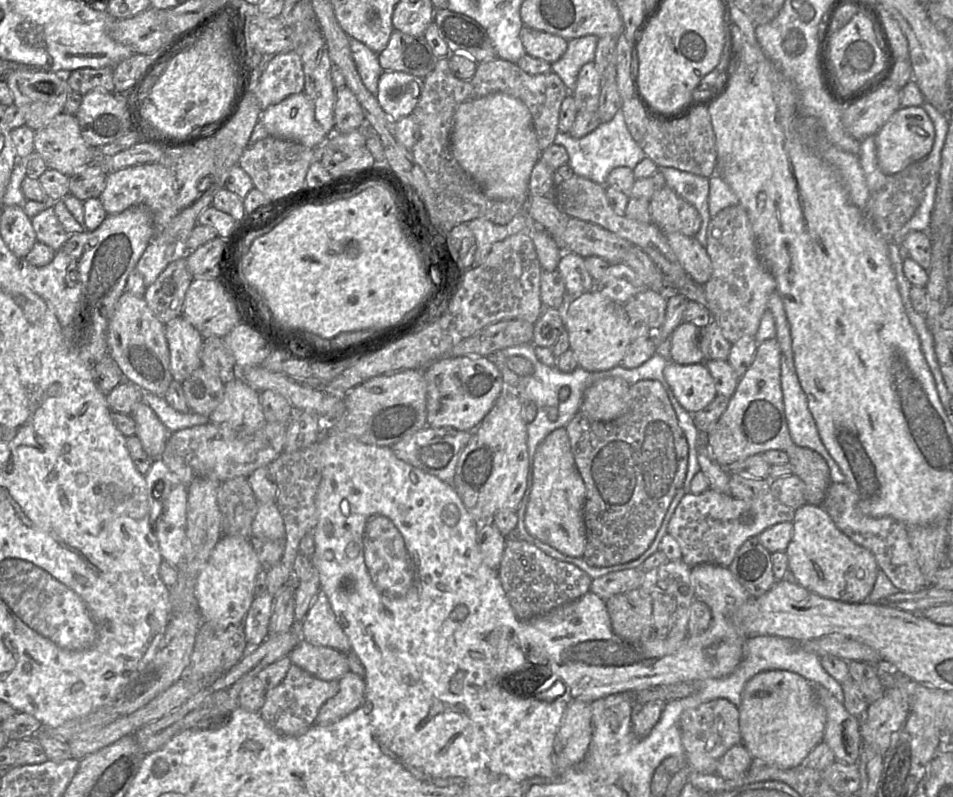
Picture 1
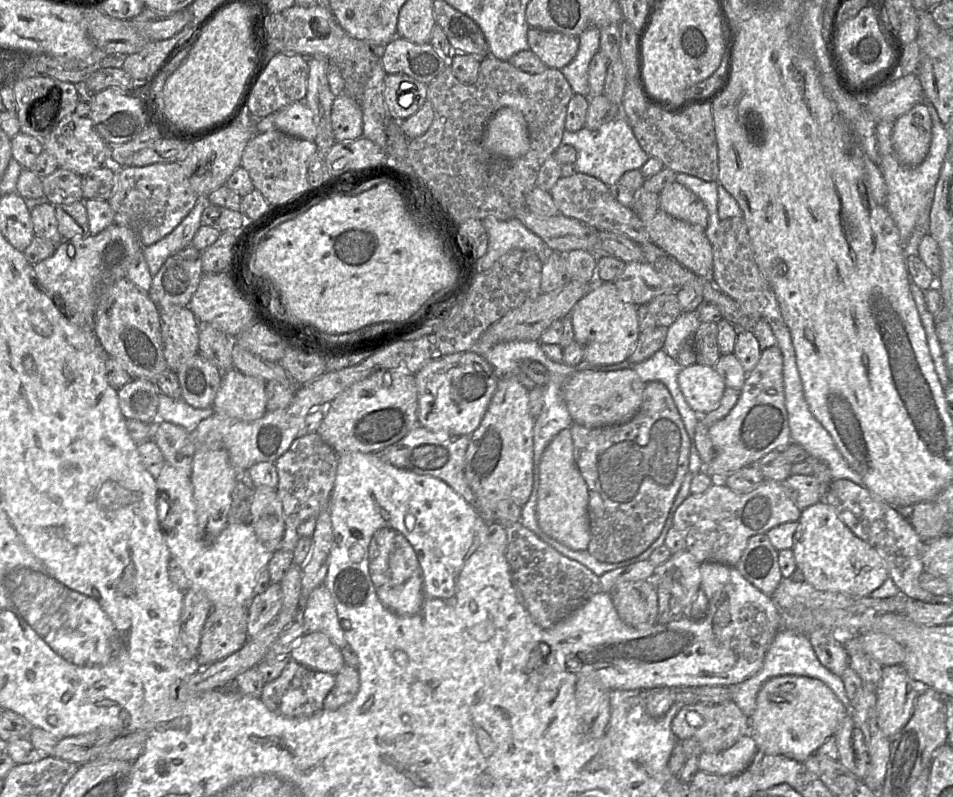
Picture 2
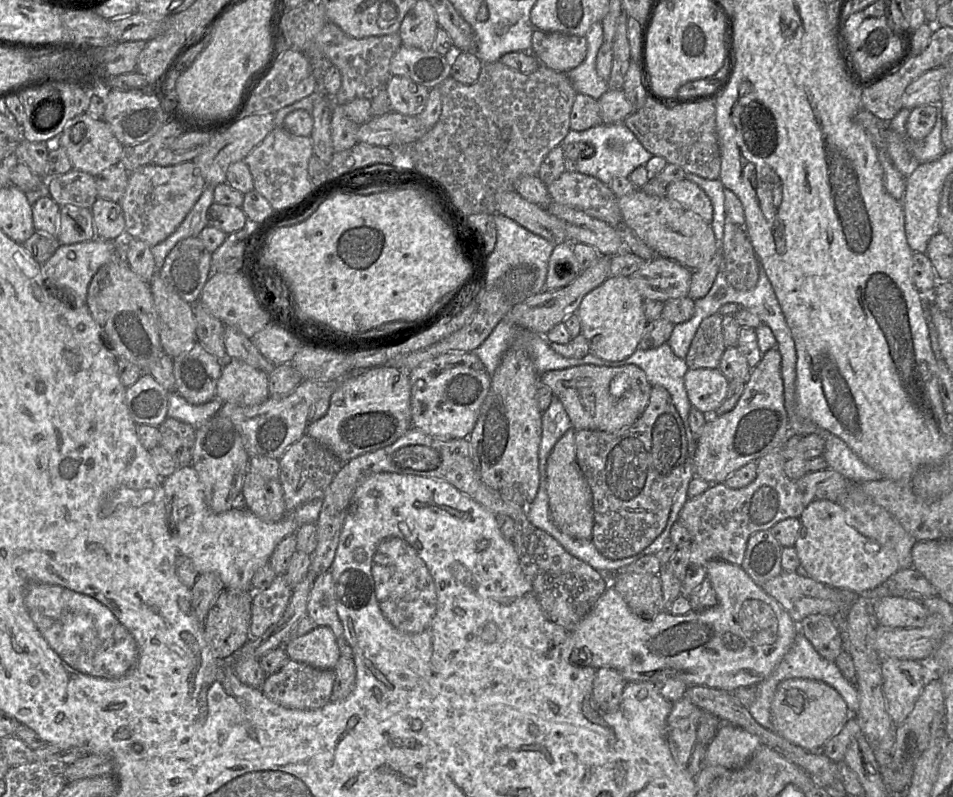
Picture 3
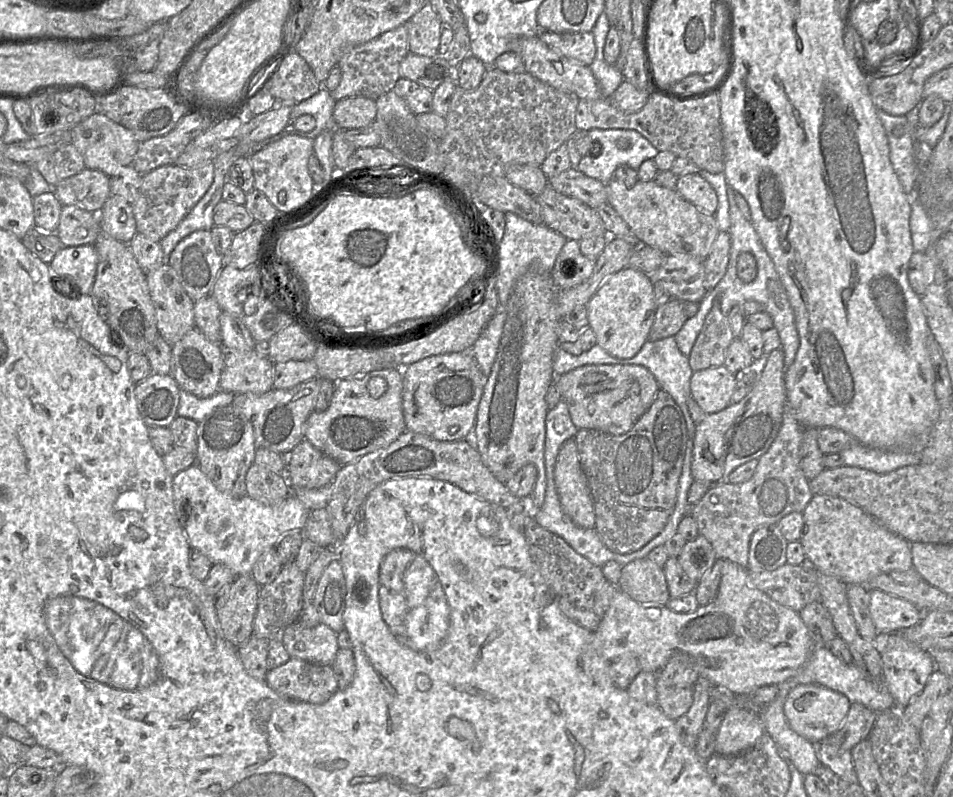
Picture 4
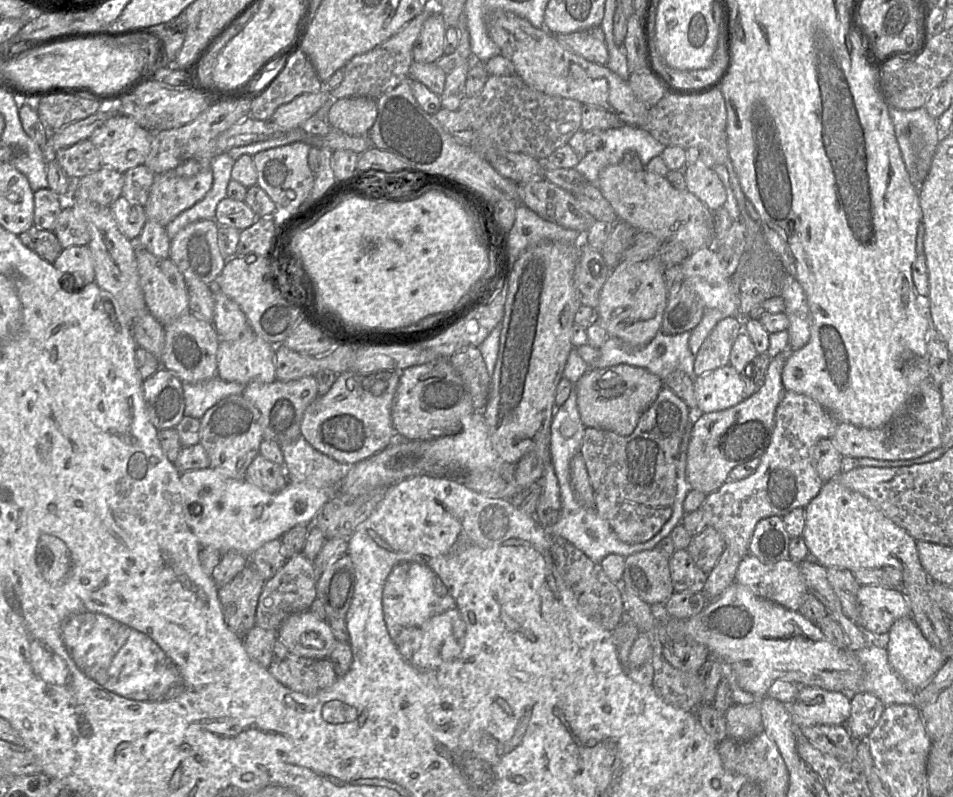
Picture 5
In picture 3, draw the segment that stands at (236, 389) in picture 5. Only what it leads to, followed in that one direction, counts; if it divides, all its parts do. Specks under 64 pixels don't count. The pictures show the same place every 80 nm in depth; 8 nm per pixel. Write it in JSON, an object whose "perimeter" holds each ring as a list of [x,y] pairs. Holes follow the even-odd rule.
{"perimeter":[[[169,391],[168,402],[167,418],[180,420],[195,428],[214,417],[224,404],[215,397],[207,403],[194,405],[176,391]]]}

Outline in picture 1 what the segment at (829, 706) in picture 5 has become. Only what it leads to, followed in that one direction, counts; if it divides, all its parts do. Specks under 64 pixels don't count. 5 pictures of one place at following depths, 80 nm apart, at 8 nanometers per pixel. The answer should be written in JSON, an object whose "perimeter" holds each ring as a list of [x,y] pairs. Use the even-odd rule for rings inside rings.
{"perimeter":[[[779,669],[757,673],[746,682],[738,708],[741,743],[753,760],[761,760],[779,768],[793,768],[803,764],[810,751],[823,740],[825,709],[818,701],[814,684],[797,673]]]}

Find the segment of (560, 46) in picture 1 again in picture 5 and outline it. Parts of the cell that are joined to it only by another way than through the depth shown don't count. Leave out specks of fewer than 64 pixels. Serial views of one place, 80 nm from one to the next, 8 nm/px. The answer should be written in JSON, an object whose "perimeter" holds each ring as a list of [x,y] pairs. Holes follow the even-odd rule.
{"perimeter":[[[600,26],[555,36],[562,45],[586,60],[601,65],[607,64],[608,50]]]}

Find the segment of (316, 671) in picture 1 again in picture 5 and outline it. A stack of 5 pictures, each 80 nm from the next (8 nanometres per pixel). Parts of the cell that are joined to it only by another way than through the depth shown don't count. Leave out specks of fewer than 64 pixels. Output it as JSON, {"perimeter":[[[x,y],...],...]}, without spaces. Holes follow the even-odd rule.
{"perimeter":[[[309,610],[289,615],[278,629],[278,639],[291,654],[312,659],[328,659],[337,643],[329,621],[318,618]]]}

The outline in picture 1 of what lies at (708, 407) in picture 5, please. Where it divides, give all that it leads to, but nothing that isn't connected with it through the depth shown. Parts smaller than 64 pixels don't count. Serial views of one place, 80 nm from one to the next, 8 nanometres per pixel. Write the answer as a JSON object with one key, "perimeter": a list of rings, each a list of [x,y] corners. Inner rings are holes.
{"perimeter":[[[668,360],[663,374],[675,398],[689,413],[704,409],[717,396],[705,363],[681,365]]]}

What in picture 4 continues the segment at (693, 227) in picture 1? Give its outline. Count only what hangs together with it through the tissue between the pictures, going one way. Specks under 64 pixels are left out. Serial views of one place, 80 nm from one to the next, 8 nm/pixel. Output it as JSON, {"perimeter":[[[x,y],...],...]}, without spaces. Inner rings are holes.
{"perimeter":[[[698,173],[679,177],[676,191],[701,211],[713,215],[718,206],[718,198],[713,187]]]}

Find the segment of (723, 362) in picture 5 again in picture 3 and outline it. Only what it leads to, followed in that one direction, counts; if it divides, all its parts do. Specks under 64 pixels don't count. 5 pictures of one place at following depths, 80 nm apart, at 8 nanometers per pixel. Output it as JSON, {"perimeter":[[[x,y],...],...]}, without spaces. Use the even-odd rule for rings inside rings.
{"perimeter":[[[713,314],[700,324],[684,359],[689,369],[715,369],[726,349],[722,330],[723,317]]]}

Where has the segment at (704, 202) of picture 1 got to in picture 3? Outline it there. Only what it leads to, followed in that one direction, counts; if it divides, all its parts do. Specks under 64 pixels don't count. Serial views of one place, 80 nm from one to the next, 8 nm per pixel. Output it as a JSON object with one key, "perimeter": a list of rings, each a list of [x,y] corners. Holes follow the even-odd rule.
{"perimeter":[[[687,173],[685,179],[696,183],[710,198],[713,205],[713,220],[711,222],[711,227],[716,239],[720,242],[723,238],[725,227],[724,185],[719,178],[710,180],[692,173]]]}

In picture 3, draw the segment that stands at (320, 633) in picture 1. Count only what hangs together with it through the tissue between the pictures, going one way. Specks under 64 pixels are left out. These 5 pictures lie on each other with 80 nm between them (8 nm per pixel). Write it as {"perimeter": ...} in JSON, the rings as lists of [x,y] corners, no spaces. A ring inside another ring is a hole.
{"perimeter":[[[330,571],[316,577],[310,590],[307,615],[316,626],[329,627],[336,638],[344,636],[343,624],[337,612],[334,581]]]}

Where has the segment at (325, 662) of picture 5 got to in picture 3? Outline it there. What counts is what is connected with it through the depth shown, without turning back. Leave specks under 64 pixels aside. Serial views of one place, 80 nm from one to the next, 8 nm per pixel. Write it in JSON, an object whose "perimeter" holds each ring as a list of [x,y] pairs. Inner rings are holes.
{"perimeter":[[[289,659],[279,671],[266,676],[261,691],[265,697],[280,706],[290,709],[316,710],[331,701],[334,681],[333,670],[318,669]]]}

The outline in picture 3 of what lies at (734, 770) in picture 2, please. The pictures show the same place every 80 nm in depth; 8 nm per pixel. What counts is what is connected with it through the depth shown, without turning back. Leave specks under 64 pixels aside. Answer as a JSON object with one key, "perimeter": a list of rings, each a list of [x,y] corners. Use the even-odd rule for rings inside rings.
{"perimeter":[[[728,722],[721,723],[706,746],[705,765],[741,768],[760,744],[760,738],[747,730]]]}

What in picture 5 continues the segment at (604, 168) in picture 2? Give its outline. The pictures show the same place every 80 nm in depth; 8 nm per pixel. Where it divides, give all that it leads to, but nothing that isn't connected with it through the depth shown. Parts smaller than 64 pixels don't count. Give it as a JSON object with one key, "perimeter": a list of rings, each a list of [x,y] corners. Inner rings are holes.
{"perimeter":[[[629,124],[607,129],[601,137],[603,145],[587,152],[574,167],[589,183],[597,184],[601,170],[609,165],[621,163],[628,150],[635,151],[642,165],[646,166],[666,148],[643,128]]]}

